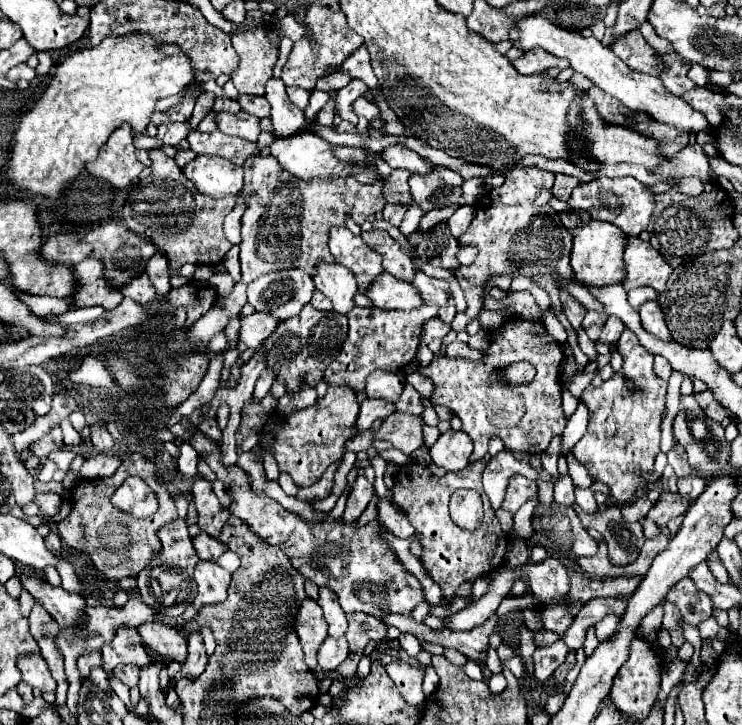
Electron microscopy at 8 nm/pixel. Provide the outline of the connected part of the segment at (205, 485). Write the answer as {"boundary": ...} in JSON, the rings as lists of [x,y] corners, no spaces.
{"boundary":[[[201,479],[193,483],[193,503],[199,511],[199,527],[211,535],[217,537],[223,529],[223,523],[229,519],[229,511],[223,511],[219,505],[217,495],[213,493],[213,487],[209,481]]]}

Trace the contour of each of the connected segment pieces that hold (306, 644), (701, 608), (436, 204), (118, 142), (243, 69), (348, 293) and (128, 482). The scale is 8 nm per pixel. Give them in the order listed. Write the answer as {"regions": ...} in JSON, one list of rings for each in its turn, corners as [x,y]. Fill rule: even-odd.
{"regions":[[[[305,599],[295,615],[295,633],[301,641],[303,653],[305,653],[305,665],[313,671],[317,667],[315,655],[321,647],[323,639],[327,637],[327,623],[319,611],[319,605],[313,599]]],[[[683,577],[679,583],[675,583],[671,587],[671,591],[667,593],[667,601],[675,603],[681,611],[681,617],[685,623],[697,627],[701,621],[711,617],[713,611],[713,601],[707,593],[699,591],[691,579]]],[[[433,165],[425,175],[411,175],[411,197],[423,209],[443,209],[447,205],[457,205],[463,185],[463,177],[457,171],[451,171],[443,165]],[[451,185],[451,187],[445,187]]],[[[123,123],[121,127],[117,127],[107,143],[101,147],[99,157],[87,163],[85,169],[91,175],[109,181],[117,189],[125,189],[135,183],[145,165],[139,163],[135,157],[131,125]]],[[[267,27],[231,33],[233,47],[239,55],[239,67],[231,73],[239,95],[263,95],[265,83],[273,77],[279,57],[279,45],[267,39]]],[[[315,263],[313,273],[315,287],[333,303],[333,309],[339,313],[347,313],[355,303],[353,297],[357,295],[357,281],[355,275],[343,267],[341,263]]],[[[127,477],[111,497],[111,503],[133,517],[149,517],[157,511],[157,499],[141,477]]]]}

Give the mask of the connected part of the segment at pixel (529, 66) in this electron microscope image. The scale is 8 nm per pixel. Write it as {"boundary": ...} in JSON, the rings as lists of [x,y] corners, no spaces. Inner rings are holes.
{"boundary":[[[539,47],[523,53],[519,59],[513,61],[513,67],[521,73],[521,75],[531,75],[531,73],[539,73],[539,71],[547,71],[551,67],[559,67],[565,69],[569,63],[565,59],[559,59]]]}

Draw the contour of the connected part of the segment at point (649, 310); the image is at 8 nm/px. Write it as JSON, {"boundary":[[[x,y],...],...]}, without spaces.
{"boundary":[[[657,299],[645,301],[645,303],[639,307],[639,313],[641,313],[641,323],[643,323],[645,331],[649,331],[651,335],[655,335],[655,337],[659,337],[659,339],[671,339],[671,333],[669,333],[667,325],[665,325],[663,311],[661,311]]]}

